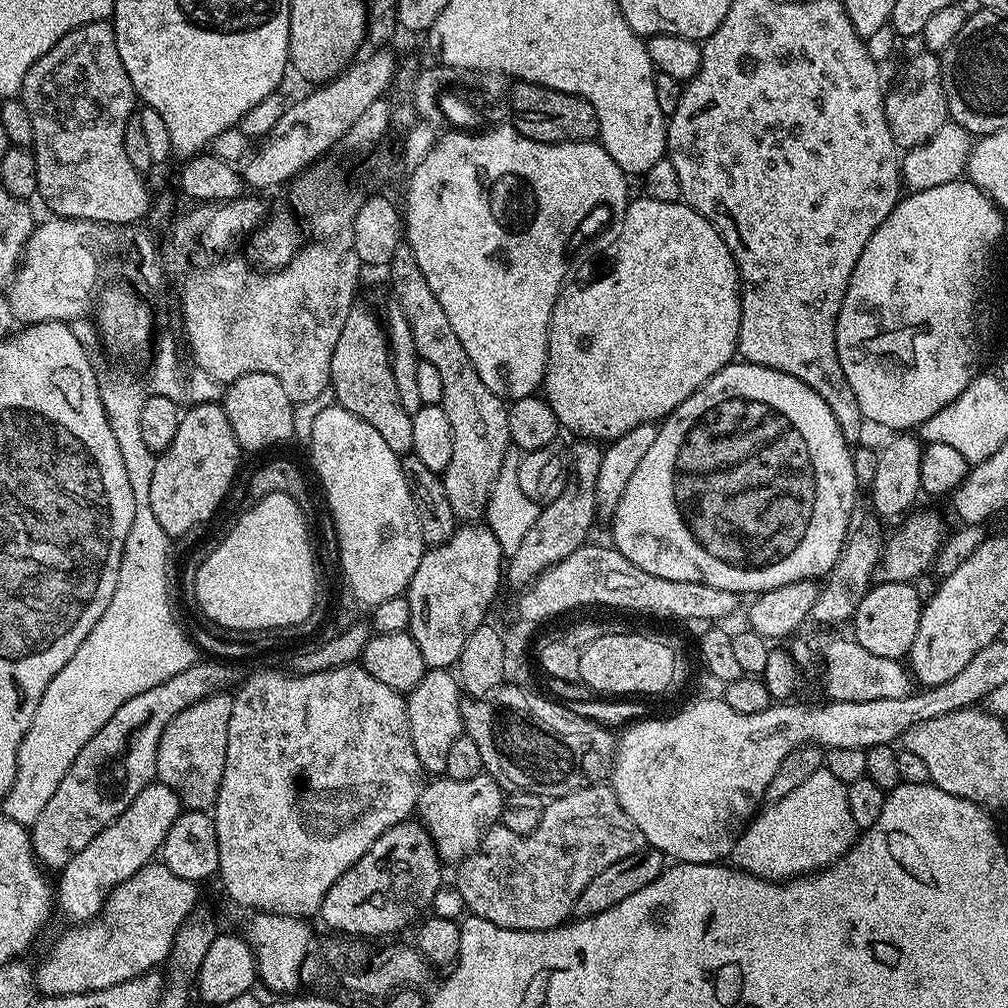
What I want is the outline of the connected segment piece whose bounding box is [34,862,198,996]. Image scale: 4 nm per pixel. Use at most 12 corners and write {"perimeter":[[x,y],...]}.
{"perimeter":[[163,862],[68,926],[35,965],[45,996],[109,988],[168,959],[198,906]]}

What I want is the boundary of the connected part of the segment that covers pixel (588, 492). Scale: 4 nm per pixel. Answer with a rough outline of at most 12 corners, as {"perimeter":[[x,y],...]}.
{"perimeter":[[577,439],[568,481],[516,553],[516,590],[584,547],[598,520],[604,454]]}

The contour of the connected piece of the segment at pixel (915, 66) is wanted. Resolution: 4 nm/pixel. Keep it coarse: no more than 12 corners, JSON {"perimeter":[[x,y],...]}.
{"perimeter":[[920,50],[887,93],[897,149],[922,146],[946,123],[940,56]]}

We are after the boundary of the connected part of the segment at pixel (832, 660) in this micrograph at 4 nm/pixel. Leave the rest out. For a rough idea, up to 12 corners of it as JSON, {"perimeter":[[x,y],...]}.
{"perimeter":[[855,638],[826,641],[828,700],[902,698],[914,681],[901,661]]}

